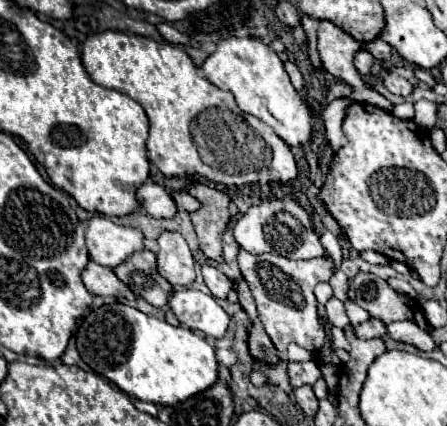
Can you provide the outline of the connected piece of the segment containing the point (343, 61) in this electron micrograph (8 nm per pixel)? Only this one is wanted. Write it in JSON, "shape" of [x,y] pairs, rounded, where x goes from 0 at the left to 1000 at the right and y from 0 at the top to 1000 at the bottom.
{"shape":[[[727,47],[714,52],[709,85],[714,85],[709,117],[718,131],[723,160],[790,207],[785,235],[834,244],[834,249],[848,249],[870,263],[879,254],[879,244],[866,230],[857,230],[852,221],[843,221],[839,211],[821,207],[812,183],[803,178],[799,160],[790,155],[790,131],[799,117],[808,117],[808,103],[790,99],[790,89],[781,89],[781,80],[772,80],[767,70],[754,70],[754,61],[745,61],[745,52],[727,52]]]}

